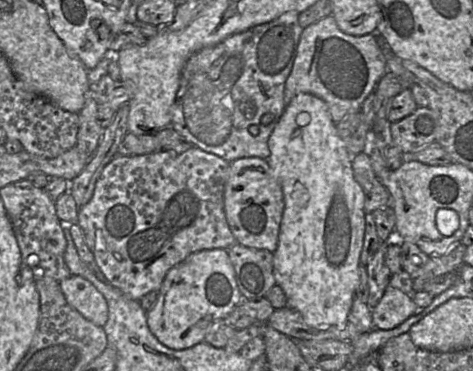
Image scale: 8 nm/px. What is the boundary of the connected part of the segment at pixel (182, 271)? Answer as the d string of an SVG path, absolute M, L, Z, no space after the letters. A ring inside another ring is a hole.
M202 250L190 254L168 271L155 306L146 314L147 324L166 347L188 349L203 342L209 327L223 321L241 302L242 296L228 250Z

